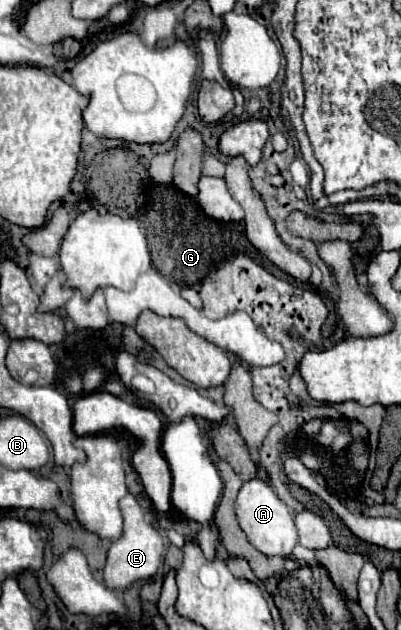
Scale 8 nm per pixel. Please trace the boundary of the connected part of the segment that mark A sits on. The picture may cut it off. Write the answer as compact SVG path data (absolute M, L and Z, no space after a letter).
M262 479L244 481L244 485L238 493L238 499L236 499L236 517L238 517L242 531L250 539L250 543L264 555L290 557L294 545L298 543L296 525L294 525L294 519L286 507L286 503L280 501L278 495L274 493L272 485Z

